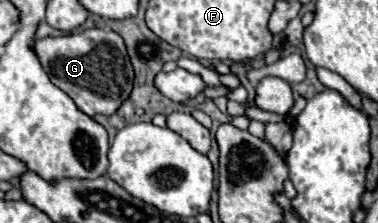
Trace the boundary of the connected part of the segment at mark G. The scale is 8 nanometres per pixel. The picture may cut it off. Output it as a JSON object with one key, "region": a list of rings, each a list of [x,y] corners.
{"region":[[[84,30],[66,36],[48,36],[34,42],[34,52],[54,86],[64,90],[80,112],[88,116],[114,114],[134,88],[134,68],[124,40],[114,30]]]}

